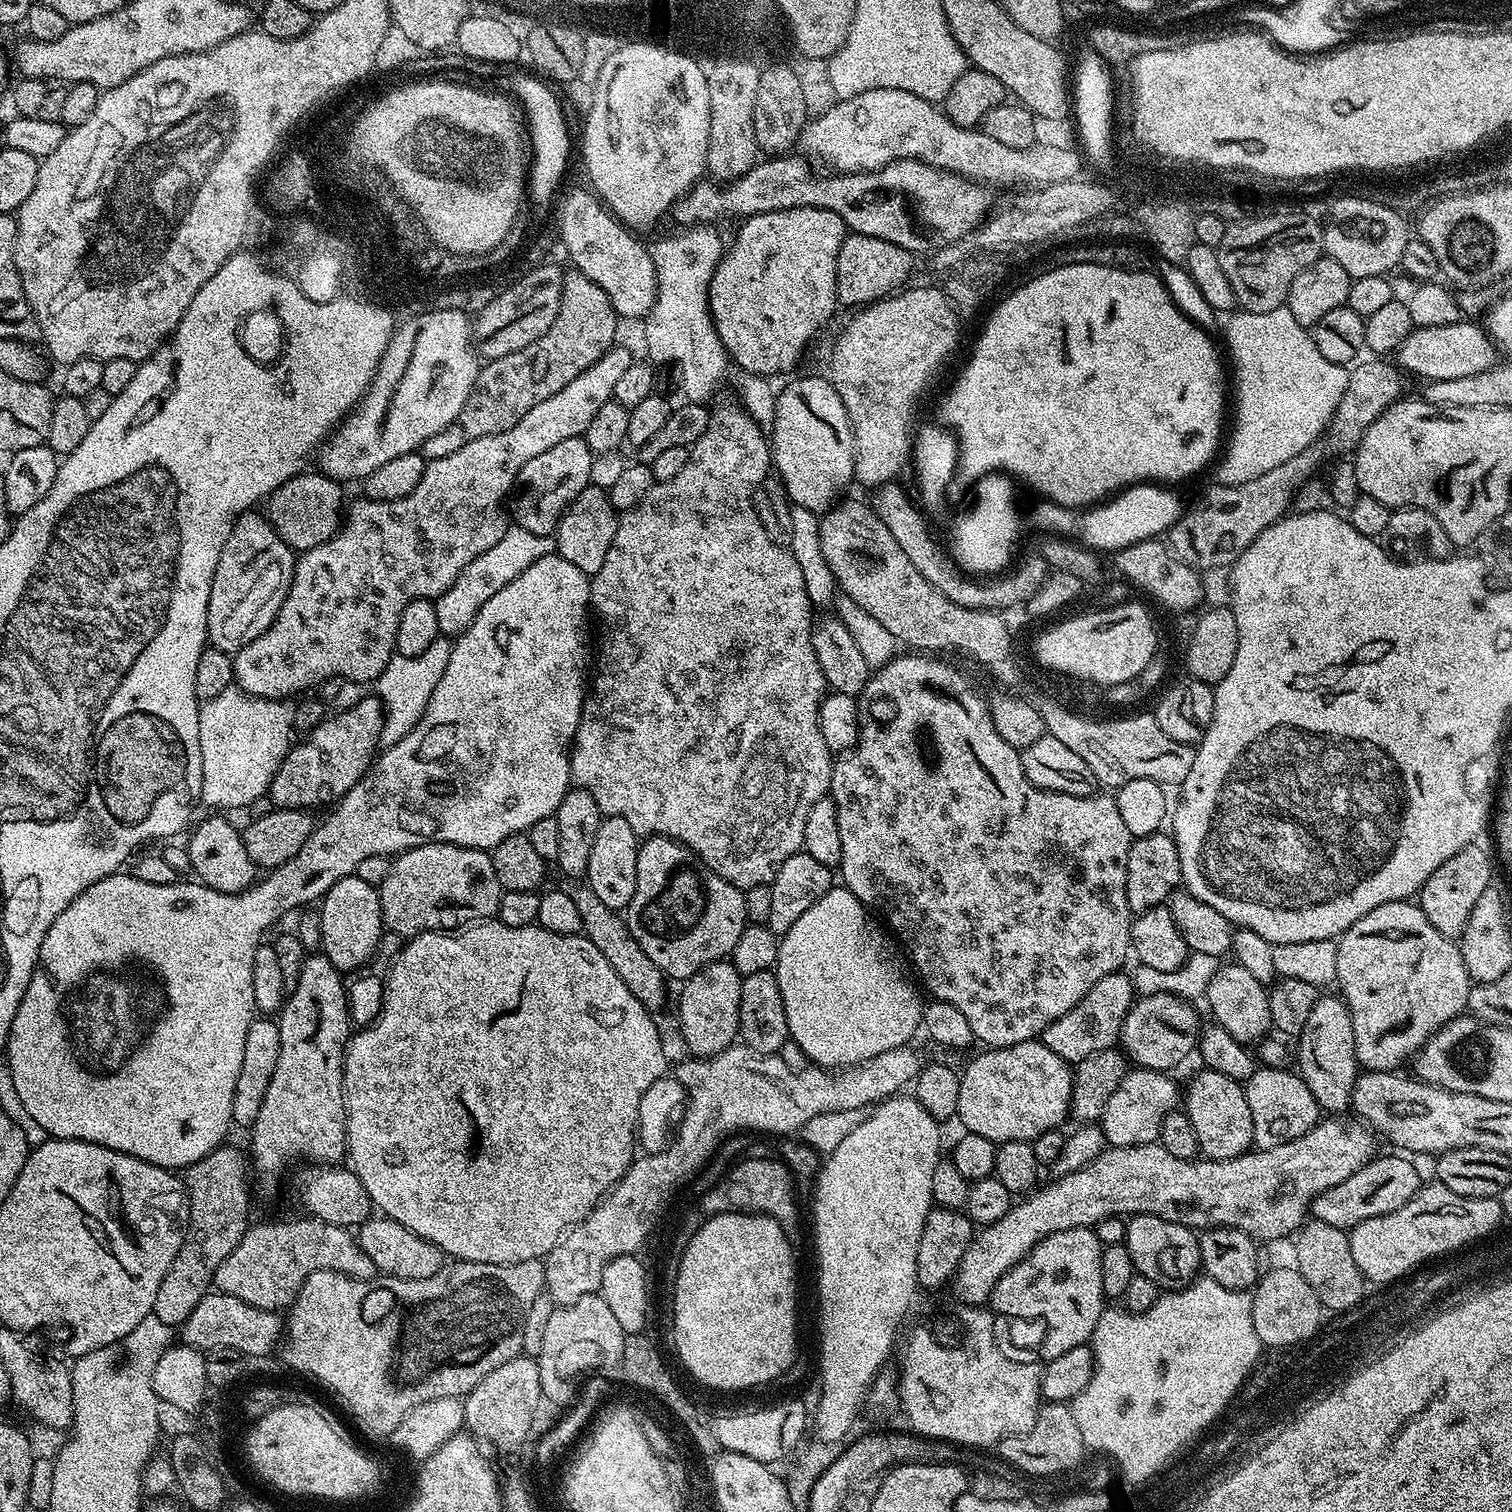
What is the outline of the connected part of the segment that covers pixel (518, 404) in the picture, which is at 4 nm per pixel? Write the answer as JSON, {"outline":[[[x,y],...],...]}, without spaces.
{"outline":[[[575,270],[565,271],[560,290],[560,309],[546,334],[530,346],[514,354],[506,354],[497,360],[488,360],[476,375],[476,386],[472,389],[459,421],[443,432],[426,438],[422,446],[425,461],[437,460],[458,451],[466,441],[483,436],[493,436],[510,430],[538,402],[546,402],[562,386],[570,386],[578,374],[582,374],[602,354],[613,347],[618,317],[608,296],[586,274]]]}

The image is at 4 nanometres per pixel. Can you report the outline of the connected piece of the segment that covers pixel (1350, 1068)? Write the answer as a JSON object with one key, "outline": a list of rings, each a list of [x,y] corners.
{"outline":[[[1321,995],[1317,999],[1306,1024],[1298,1035],[1300,1049],[1294,1056],[1300,1059],[1299,1075],[1304,1077],[1316,1105],[1328,1114],[1344,1114],[1352,1107],[1352,1091],[1356,1085],[1358,1065],[1354,1050],[1352,1015],[1339,995]]]}

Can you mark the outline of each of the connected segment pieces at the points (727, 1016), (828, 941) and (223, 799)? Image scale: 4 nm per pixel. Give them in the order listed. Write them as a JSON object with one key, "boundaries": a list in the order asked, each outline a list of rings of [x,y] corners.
{"boundaries":[[[[725,958],[707,964],[683,981],[680,992],[680,1032],[684,1035],[684,1044],[696,1058],[716,1056],[722,1050],[733,1047],[740,1031],[740,981],[742,977],[732,965],[731,959]]],[[[833,886],[779,941],[774,975],[786,1010],[788,1035],[791,1043],[796,1043],[812,1059],[809,1061],[821,1068],[839,1070],[861,1064],[886,1050],[908,1044],[922,1024],[920,996],[904,977],[904,964],[892,949],[893,941],[888,941],[868,916],[869,909],[851,890]]],[[[229,690],[218,694],[213,700],[203,705],[204,744],[200,747],[202,774],[208,772],[208,788],[200,791],[203,803],[213,804],[213,809],[247,809],[248,805],[269,791],[270,781],[276,774],[281,760],[289,747],[288,735],[294,732],[293,709],[287,703],[278,700],[261,700],[255,696],[246,696],[239,690]]]]}

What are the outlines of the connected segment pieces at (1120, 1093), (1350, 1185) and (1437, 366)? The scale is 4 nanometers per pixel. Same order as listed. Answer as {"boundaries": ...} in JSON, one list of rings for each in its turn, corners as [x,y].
{"boundaries":[[[[1133,1067],[1122,1078],[1110,1102],[1106,1102],[1102,1127],[1105,1141],[1114,1148],[1129,1148],[1139,1144],[1154,1144],[1159,1141],[1160,1127],[1165,1116],[1177,1111],[1182,1100],[1182,1092],[1176,1089],[1167,1071],[1156,1072],[1153,1068]]],[[[1377,1155],[1363,1164],[1357,1172],[1350,1174],[1346,1182],[1338,1182],[1338,1186],[1330,1186],[1325,1192],[1318,1194],[1310,1205],[1311,1215],[1326,1222],[1326,1226],[1351,1230],[1364,1220],[1397,1212],[1402,1206],[1406,1206],[1406,1202],[1414,1199],[1420,1191],[1422,1179],[1420,1180],[1419,1170],[1408,1161],[1411,1159],[1407,1155],[1396,1155],[1400,1156]]],[[[1461,322],[1450,326],[1438,326],[1430,328],[1416,328],[1402,342],[1402,346],[1394,353],[1394,363],[1397,368],[1405,373],[1413,372],[1416,376],[1422,376],[1422,380],[1453,380],[1454,378],[1466,378],[1470,374],[1480,374],[1482,370],[1495,368],[1498,363],[1498,345],[1483,327],[1474,324],[1476,322]]]]}

